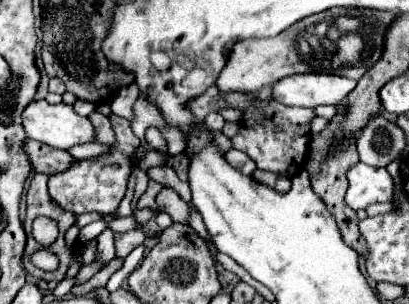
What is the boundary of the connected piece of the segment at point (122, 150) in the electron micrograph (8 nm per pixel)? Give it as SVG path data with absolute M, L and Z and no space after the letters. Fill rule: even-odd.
M110 114L110 122L112 122L112 130L116 134L116 142L110 146L110 150L106 154L88 158L88 160L76 160L68 170L64 170L64 174L54 174L48 180L50 198L68 212L110 214L118 208L120 200L126 194L126 182L132 172L132 152L140 146L140 140L134 136L130 122L126 118Z

